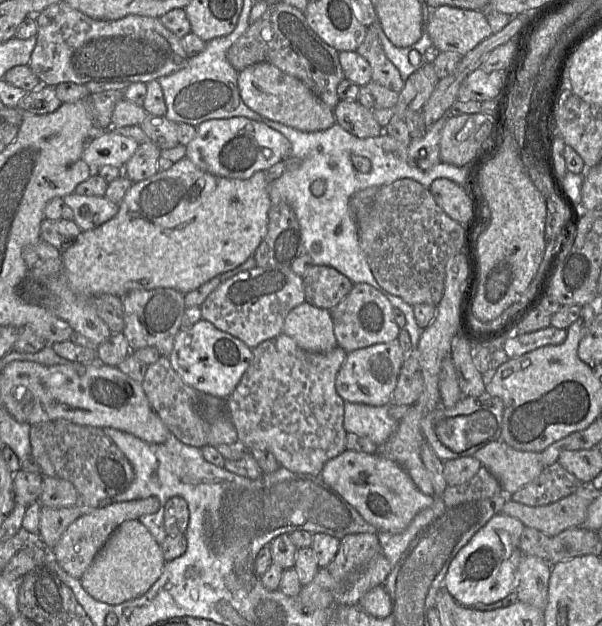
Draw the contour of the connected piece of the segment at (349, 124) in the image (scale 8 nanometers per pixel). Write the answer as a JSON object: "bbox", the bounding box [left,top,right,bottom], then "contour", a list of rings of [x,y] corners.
{"bbox":[333,100,384,138],"contour":[[[340,100],[333,109],[336,123],[348,133],[358,138],[374,138],[384,133],[373,116],[372,109],[358,101]]]}

